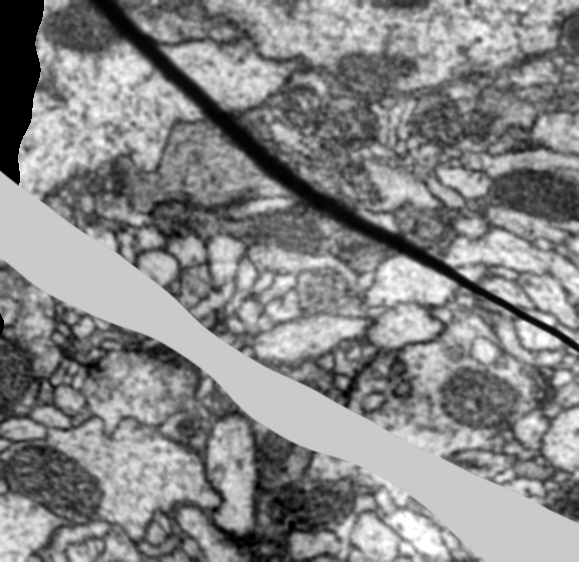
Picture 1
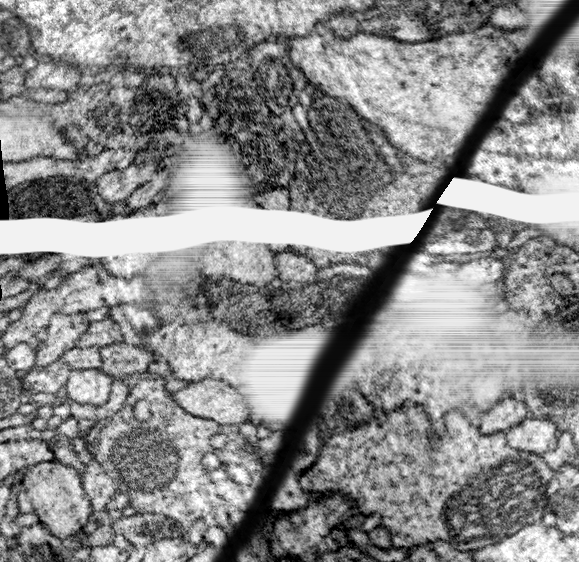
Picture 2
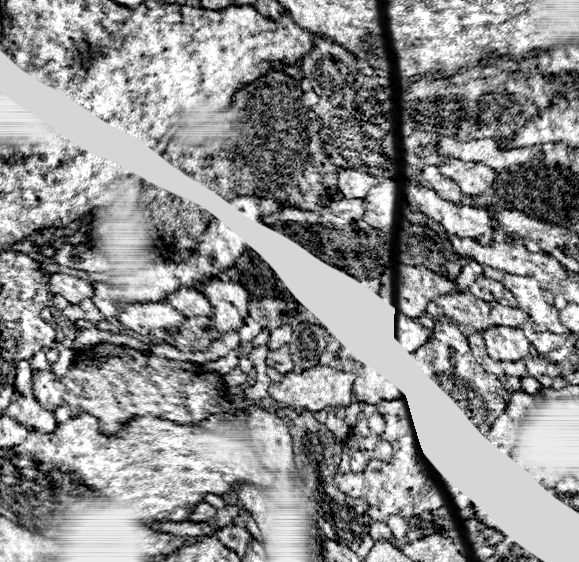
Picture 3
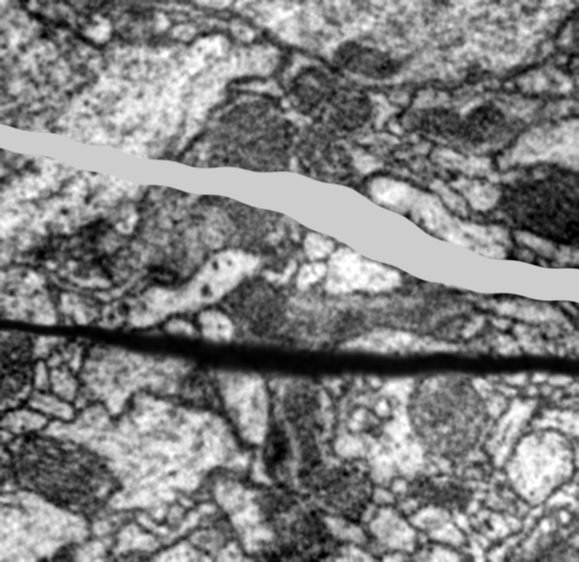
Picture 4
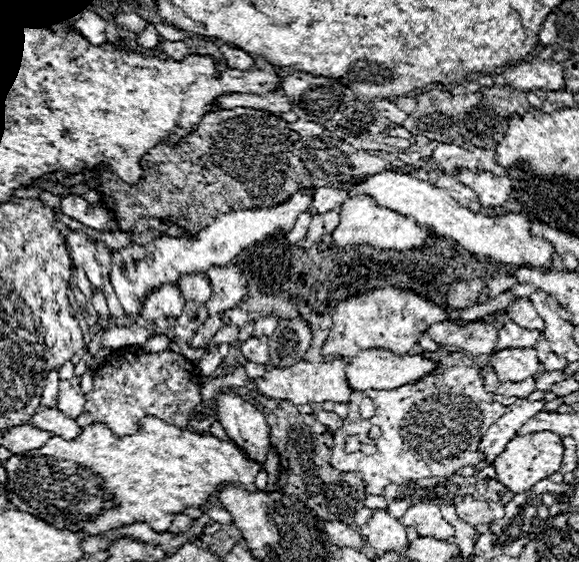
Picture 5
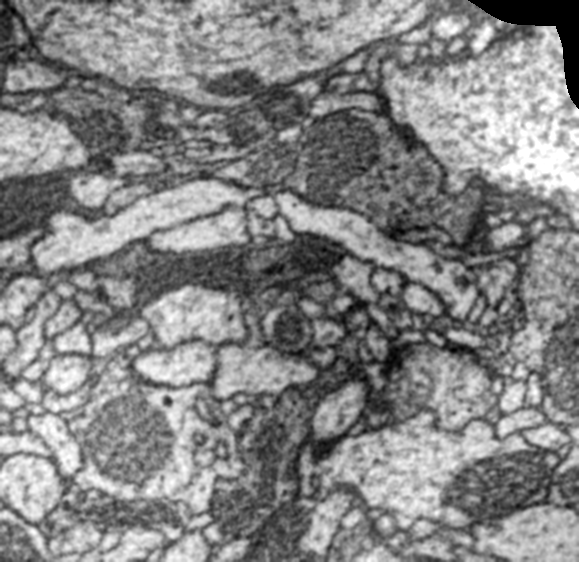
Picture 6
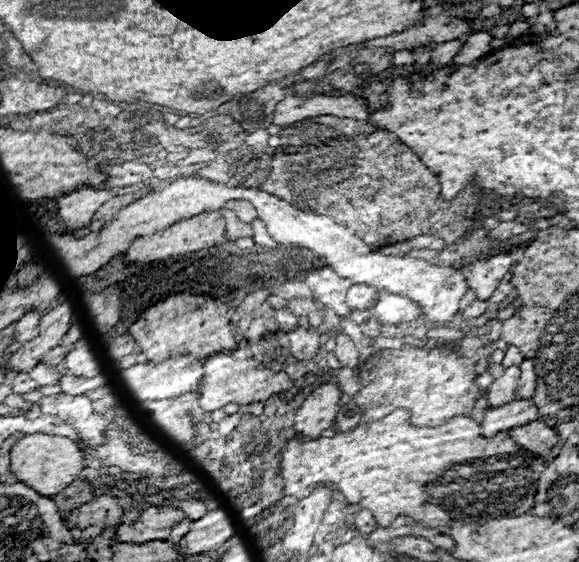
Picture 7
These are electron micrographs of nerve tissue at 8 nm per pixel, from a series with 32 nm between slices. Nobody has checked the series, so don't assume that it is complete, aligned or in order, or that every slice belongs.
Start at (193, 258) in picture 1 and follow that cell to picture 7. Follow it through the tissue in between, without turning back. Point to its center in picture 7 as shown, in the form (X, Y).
(361, 298)

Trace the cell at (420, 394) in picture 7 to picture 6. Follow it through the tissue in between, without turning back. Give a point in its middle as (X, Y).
(449, 381)

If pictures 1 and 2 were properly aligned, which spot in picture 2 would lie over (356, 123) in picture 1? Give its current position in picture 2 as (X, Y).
(234, 95)

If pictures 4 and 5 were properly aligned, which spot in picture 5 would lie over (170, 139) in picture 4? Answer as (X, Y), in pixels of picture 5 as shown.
(166, 132)

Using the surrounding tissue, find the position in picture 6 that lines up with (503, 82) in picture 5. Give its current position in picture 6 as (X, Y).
(69, 85)

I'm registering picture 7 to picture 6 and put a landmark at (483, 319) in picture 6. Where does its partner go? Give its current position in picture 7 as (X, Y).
(472, 312)

